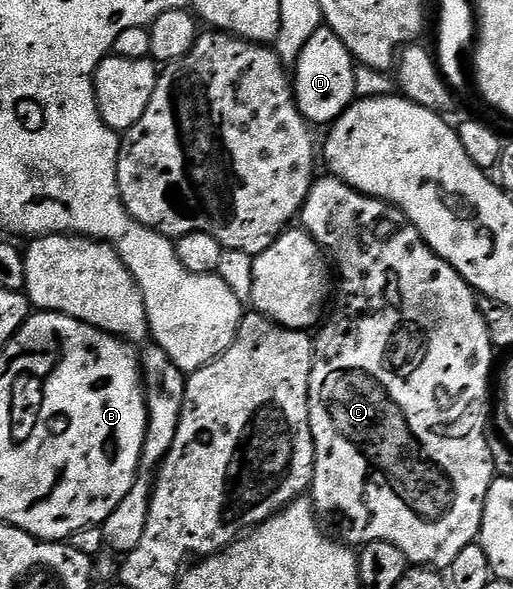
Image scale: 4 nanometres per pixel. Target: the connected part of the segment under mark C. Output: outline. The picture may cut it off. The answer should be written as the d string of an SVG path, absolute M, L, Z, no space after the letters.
M337 177L325 178L315 178L306 204L300 212L301 226L317 241L319 247L328 252L336 268L337 278L338 275L342 278L336 283L337 295L333 300L332 310L317 328L314 339L314 368L310 378L310 428L314 438L312 502L319 512L335 511L338 514L328 516L324 523L327 528L335 527L338 530L337 538L347 545L388 541L395 543L411 564L448 569L452 561L456 561L460 549L477 540L478 533L482 530L484 501L488 497L492 481L496 478L494 458L490 452L490 435L486 431L486 406L490 403L490 370L494 367L496 348L478 308L479 296L474 288L469 287L464 277L460 277L460 273L456 273L456 269L452 269L448 261L440 258L423 241L416 225L408 221L408 217L399 207L360 193Z

